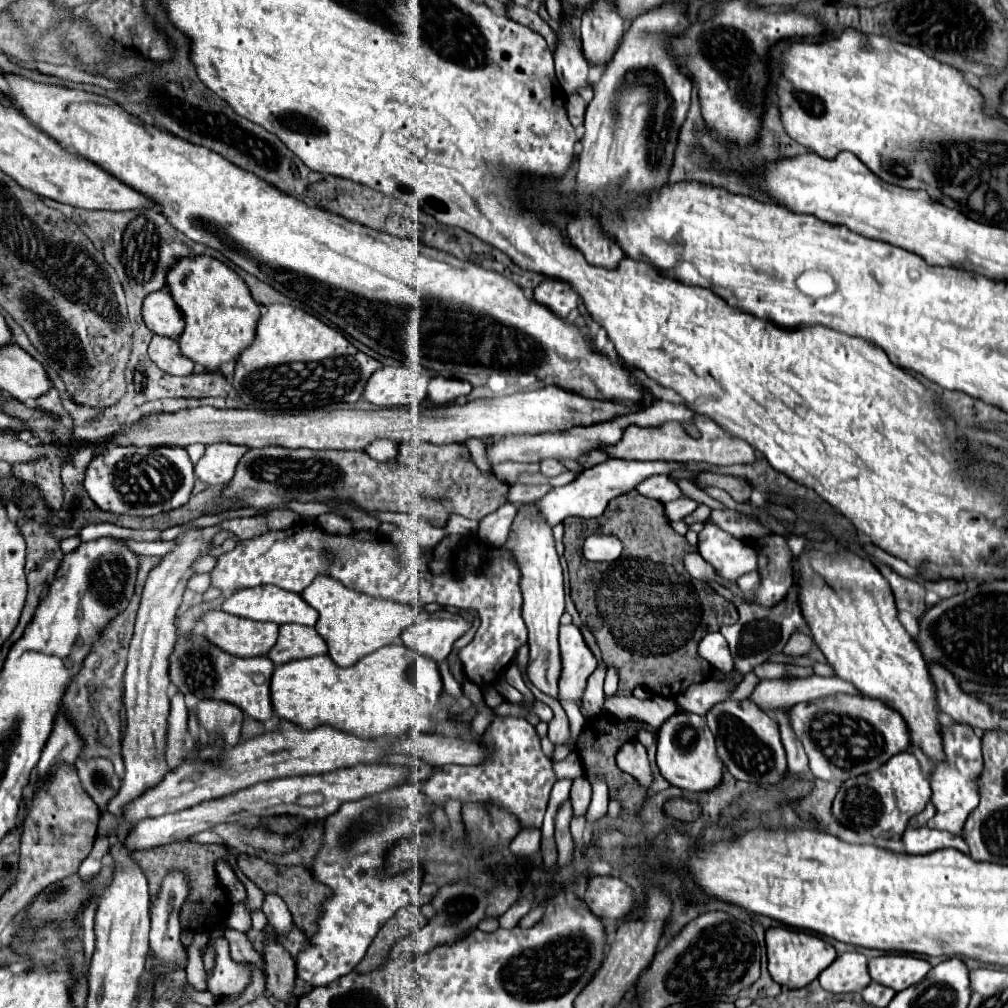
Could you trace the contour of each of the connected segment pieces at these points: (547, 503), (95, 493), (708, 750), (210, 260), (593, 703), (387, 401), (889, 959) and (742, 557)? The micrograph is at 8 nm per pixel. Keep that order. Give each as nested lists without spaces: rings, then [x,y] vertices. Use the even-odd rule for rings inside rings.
[[[611,458],[607,462],[601,462],[593,468],[585,468],[573,482],[569,482],[567,486],[561,488],[553,488],[547,496],[543,496],[539,500],[541,512],[545,514],[545,520],[549,526],[555,526],[557,522],[563,522],[567,516],[579,516],[579,518],[597,518],[603,514],[605,506],[609,504],[609,500],[613,500],[619,494],[625,494],[629,490],[633,490],[639,482],[643,482],[649,476],[655,474],[665,474],[671,476],[679,470],[689,470],[695,476],[701,472],[707,472],[709,466],[701,464],[701,462],[691,462],[691,464],[679,464],[679,462],[637,462],[637,460],[619,460],[619,458]]]
[[[113,446],[89,464],[85,490],[101,510],[129,516],[155,516],[185,506],[193,482],[193,464],[181,446]]]
[[[683,710],[669,716],[657,732],[657,766],[671,786],[691,792],[711,790],[721,782],[723,776],[723,766],[715,752],[715,738],[705,720]]]
[[[213,256],[181,258],[167,274],[167,286],[185,318],[185,332],[179,338],[181,352],[205,370],[217,370],[237,356],[255,338],[259,304],[251,298],[245,280]]]
[[[599,664],[595,668],[595,672],[589,676],[587,682],[587,690],[583,694],[583,704],[581,704],[581,714],[587,716],[591,712],[601,712],[603,702],[605,702],[605,694],[603,694],[603,680],[607,674],[607,666]]]
[[[381,368],[363,388],[363,400],[375,406],[419,406],[427,398],[429,376],[411,368]]]
[[[887,954],[869,960],[871,980],[889,986],[895,992],[921,982],[929,970],[931,964],[927,960],[905,954]]]
[[[705,524],[699,532],[699,554],[715,566],[717,574],[727,580],[737,580],[739,576],[757,570],[757,554],[753,546],[745,540],[731,538],[731,534],[719,530],[717,526]]]

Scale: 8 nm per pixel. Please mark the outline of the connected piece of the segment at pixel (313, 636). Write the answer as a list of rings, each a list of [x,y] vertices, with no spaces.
[[[283,624],[279,628],[279,640],[267,656],[273,660],[275,666],[279,666],[291,660],[319,654],[327,654],[327,644],[313,628],[301,624]]]

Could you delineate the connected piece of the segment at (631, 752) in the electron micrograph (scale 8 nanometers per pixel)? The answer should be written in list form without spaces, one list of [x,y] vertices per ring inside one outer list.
[[[631,740],[619,750],[617,764],[623,772],[637,778],[637,782],[641,786],[645,786],[645,788],[651,786],[653,774],[651,774],[651,766],[647,760],[647,750],[643,748],[643,744],[639,740]]]

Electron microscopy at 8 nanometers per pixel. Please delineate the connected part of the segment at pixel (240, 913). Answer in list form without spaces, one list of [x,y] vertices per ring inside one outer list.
[[[231,904],[227,910],[227,918],[225,918],[225,926],[239,930],[239,932],[247,932],[251,928],[251,918],[249,918],[249,910],[247,904]]]

